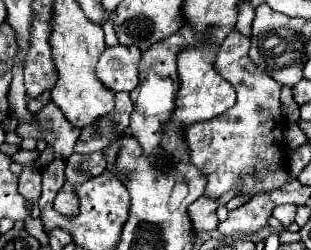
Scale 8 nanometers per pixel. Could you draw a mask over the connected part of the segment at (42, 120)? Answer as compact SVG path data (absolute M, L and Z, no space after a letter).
M50 102L48 106L44 106L44 110L36 114L34 124L20 124L16 128L16 134L22 140L24 138L34 138L34 140L44 138L48 144L56 148L56 158L66 160L72 154L72 148L80 136L80 128L74 128L64 118L60 108Z

